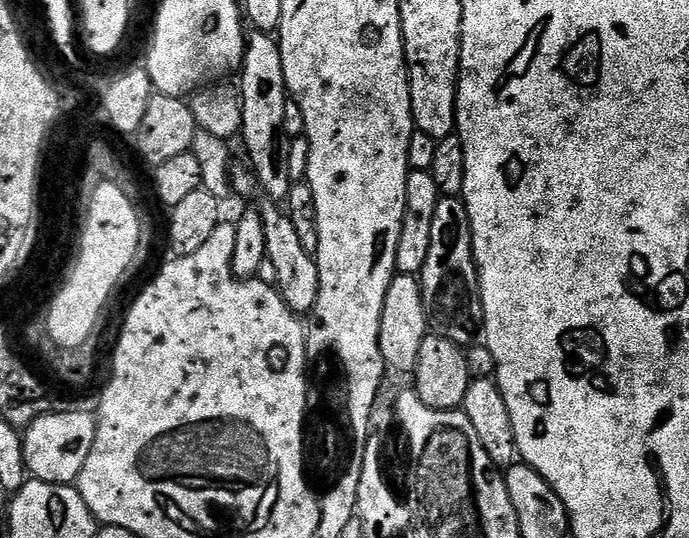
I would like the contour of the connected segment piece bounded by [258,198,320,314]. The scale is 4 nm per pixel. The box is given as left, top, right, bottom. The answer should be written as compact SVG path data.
M271 198L263 202L265 204L259 205L258 211L266 234L267 263L270 268L272 264L272 272L276 275L274 284L290 311L295 314L308 314L318 301L320 289L315 255L303 248L302 241L298 239L298 234L294 231L294 222L288 216L287 211Z

